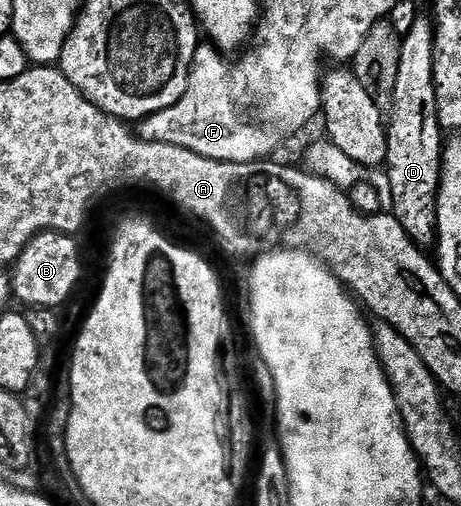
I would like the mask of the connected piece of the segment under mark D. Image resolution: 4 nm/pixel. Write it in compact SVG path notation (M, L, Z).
M419 17L411 29L401 39L399 49L399 68L393 80L395 92L391 95L391 116L385 119L387 136L387 191L391 194L390 214L401 225L411 242L419 249L427 249L437 239L437 196L441 174L441 151L435 148L435 139L430 135L427 124L427 107L435 102L435 79L432 78L433 61L437 48L434 44L433 23L430 18Z

